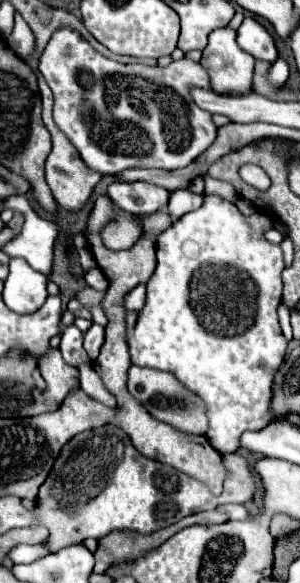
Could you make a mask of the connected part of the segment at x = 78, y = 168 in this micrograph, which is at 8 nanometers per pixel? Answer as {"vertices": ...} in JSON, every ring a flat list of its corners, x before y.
{"vertices":[[41,77,41,99,43,99,43,123,45,123,45,127,49,129,49,133,53,137,53,151,51,151,51,155,47,159,47,165,45,165,47,183,49,183,51,191,53,191,53,197,55,197,55,201,57,201,59,207,63,207,67,211,79,211,85,205,85,201,89,199,93,187,97,185,97,181,103,175,97,173,97,171,93,171,93,169,89,169,81,161,81,157,79,157,77,149,71,145,71,141,57,129,57,125,53,121,53,115,51,115,51,111,53,111,53,93,51,93,49,85,45,85,43,77]]}

